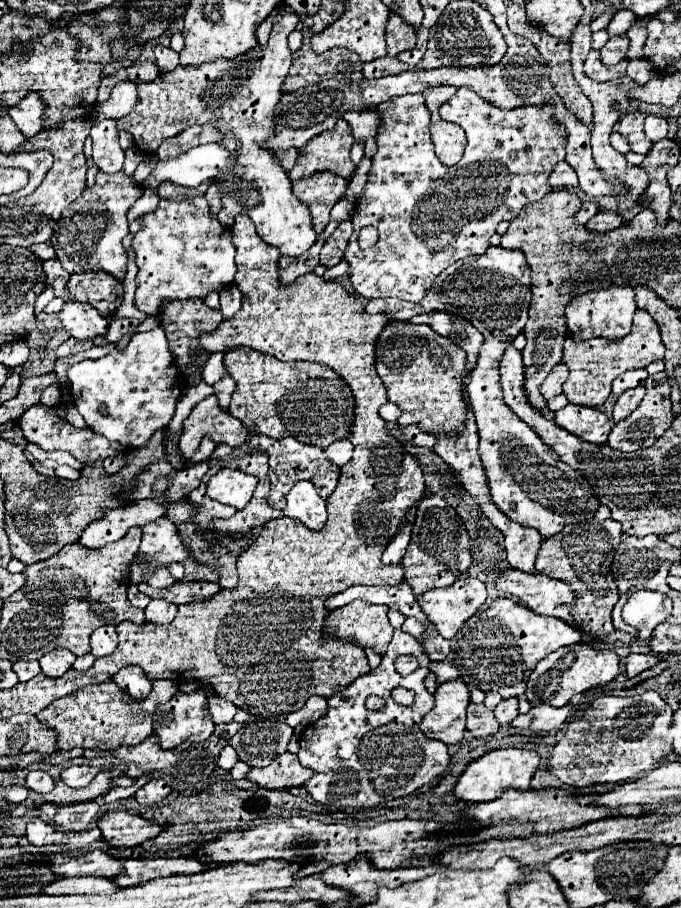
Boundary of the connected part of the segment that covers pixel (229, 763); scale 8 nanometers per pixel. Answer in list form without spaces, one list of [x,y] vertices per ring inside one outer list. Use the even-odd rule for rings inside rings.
[[[224,746],[222,752],[220,752],[218,766],[220,766],[222,770],[230,770],[236,762],[238,762],[238,754],[236,754],[236,750],[234,750],[232,746]]]

